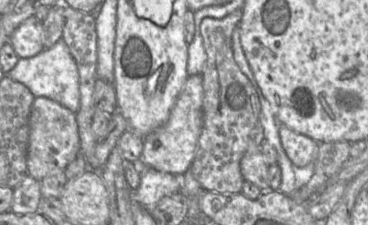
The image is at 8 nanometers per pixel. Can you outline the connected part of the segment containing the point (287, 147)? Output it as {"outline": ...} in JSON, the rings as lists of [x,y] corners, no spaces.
{"outline":[[[279,124],[279,134],[283,149],[295,167],[303,168],[315,162],[318,142],[282,124]]]}

